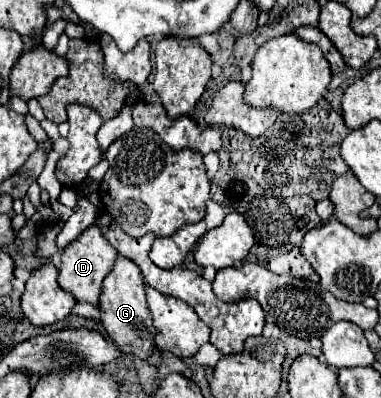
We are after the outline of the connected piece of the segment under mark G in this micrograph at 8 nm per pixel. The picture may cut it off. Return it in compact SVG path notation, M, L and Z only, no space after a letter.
M119 256L113 270L103 280L103 294L99 300L99 308L101 308L101 324L107 330L109 338L115 342L115 346L123 354L131 354L135 358L145 360L153 354L155 342L153 342L153 318L151 318L153 314L147 306L143 284L145 282L137 264Z

